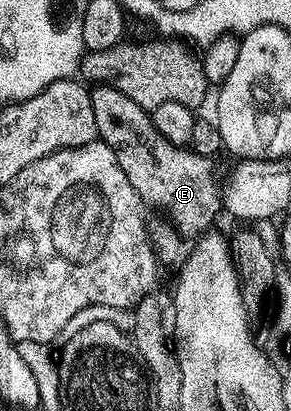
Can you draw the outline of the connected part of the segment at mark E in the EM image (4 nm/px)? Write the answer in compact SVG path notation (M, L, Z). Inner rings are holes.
M95 85L90 88L91 100L93 101L93 121L95 122L95 134L105 145L109 145L109 149L113 149L113 157L117 157L117 165L121 165L121 170L124 171L125 177L129 177L129 185L133 185L133 189L137 189L137 193L141 198L143 198L144 204L148 208L151 207L155 211L160 211L169 222L175 226L175 231L171 231L167 235L167 231L163 227L154 228L153 231L153 243L156 248L163 247L163 252L160 250L157 255L158 262L163 263L175 263L174 265L182 264L185 255L183 251L183 243L179 239L191 239L190 241L198 240L199 236L208 234L208 231L212 228L210 227L211 222L215 219L215 214L220 214L221 211L221 195L217 190L217 183L215 187L215 175L211 172L212 160L205 156L199 155L192 149L188 149L186 146L180 145L178 143L170 143L165 137L161 137L161 133L153 125L149 112L145 110L141 105L137 105L137 101L132 101L130 97L125 97L125 93L121 93L117 89L108 87L106 85Z

